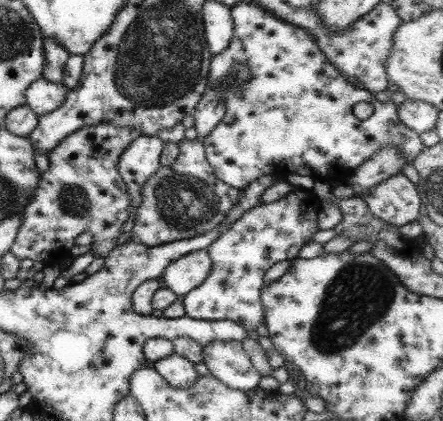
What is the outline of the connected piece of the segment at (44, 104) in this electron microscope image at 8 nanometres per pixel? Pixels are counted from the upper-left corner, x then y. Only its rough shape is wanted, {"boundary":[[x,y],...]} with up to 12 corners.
{"boundary":[[41,77],[26,88],[37,116],[60,106],[68,91]]}

